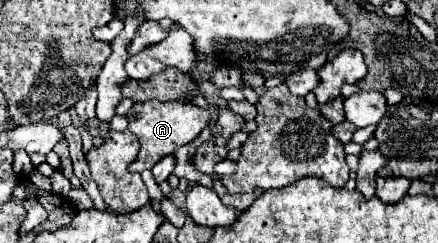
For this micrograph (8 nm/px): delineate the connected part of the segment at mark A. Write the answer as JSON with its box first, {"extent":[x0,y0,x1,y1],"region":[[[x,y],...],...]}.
{"extent":[129,101,209,171],"region":[[[145,101],[145,103],[135,103],[129,113],[129,131],[139,137],[141,149],[137,153],[137,159],[129,165],[131,171],[145,171],[151,169],[161,157],[171,155],[177,147],[191,143],[207,125],[209,125],[209,111],[201,109],[191,103],[181,103],[181,101]]]}

